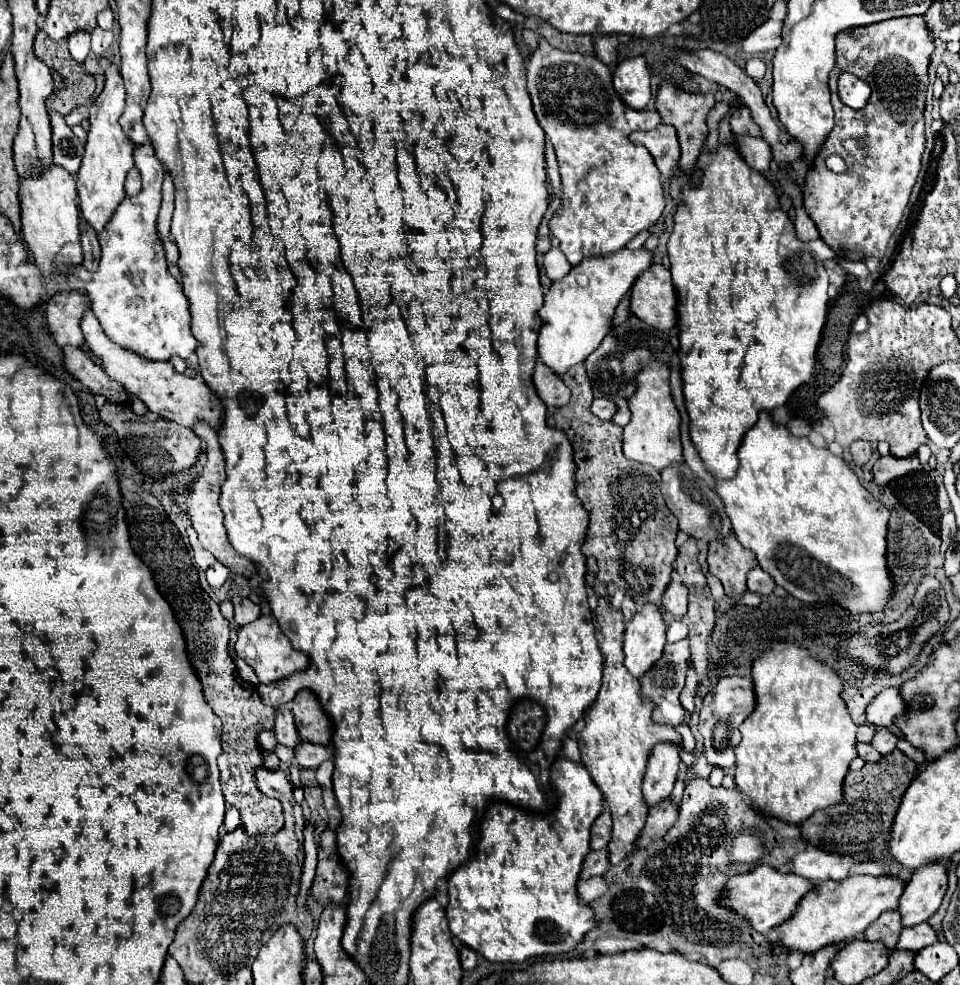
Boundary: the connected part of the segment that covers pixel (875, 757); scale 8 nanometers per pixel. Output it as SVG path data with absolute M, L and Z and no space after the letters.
M859 743L857 745L857 753L865 761L879 761L879 757L881 757L881 753L877 749L873 749L873 745L869 745L869 743Z

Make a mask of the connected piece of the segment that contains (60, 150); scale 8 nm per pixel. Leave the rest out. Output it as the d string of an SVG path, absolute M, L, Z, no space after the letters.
M51 113L49 117L53 127L53 163L67 169L69 173L77 173L83 157L83 143L65 125L63 115Z

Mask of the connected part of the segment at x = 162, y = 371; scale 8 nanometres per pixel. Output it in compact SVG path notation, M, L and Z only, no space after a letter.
M91 309L85 311L81 317L81 331L85 337L85 345L89 347L89 351L95 357L101 359L103 371L109 375L109 379L121 383L125 393L139 397L149 407L149 411L153 411L165 419L171 419L179 425L185 425L185 427L191 427L199 417L203 417L213 429L219 427L219 423L221 423L219 401L217 401L215 393L211 393L203 381L177 373L171 367L171 363L167 363L167 361L165 363L149 361L149 359L143 359L137 353L113 343L101 329L101 325L99 325L97 317L91 313Z

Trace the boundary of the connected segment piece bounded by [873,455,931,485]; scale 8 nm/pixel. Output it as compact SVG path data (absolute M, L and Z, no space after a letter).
M917 455L907 459L895 459L895 457L879 457L873 465L873 481L877 485L885 485L909 471L931 471L929 465L921 465Z

